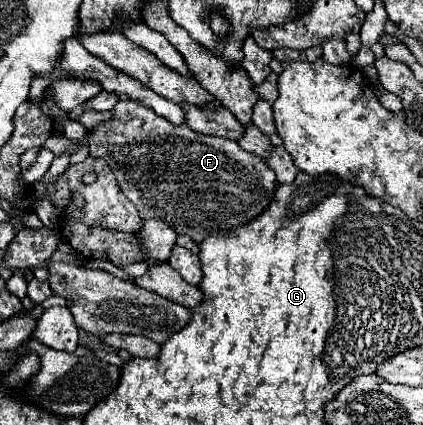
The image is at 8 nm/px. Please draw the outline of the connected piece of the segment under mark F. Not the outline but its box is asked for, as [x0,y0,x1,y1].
[84,99,278,243]

